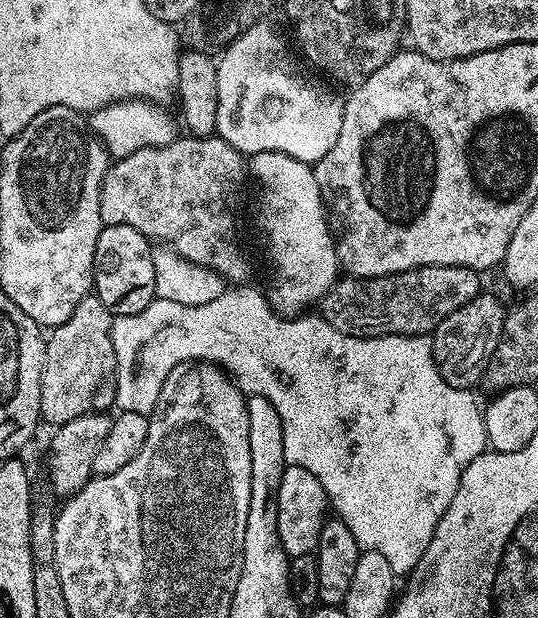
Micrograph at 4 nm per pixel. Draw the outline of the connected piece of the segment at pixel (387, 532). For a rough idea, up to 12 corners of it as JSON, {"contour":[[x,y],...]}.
{"contour":[[250,284],[118,314],[118,411],[212,360],[410,575],[486,453],[424,334]]}

